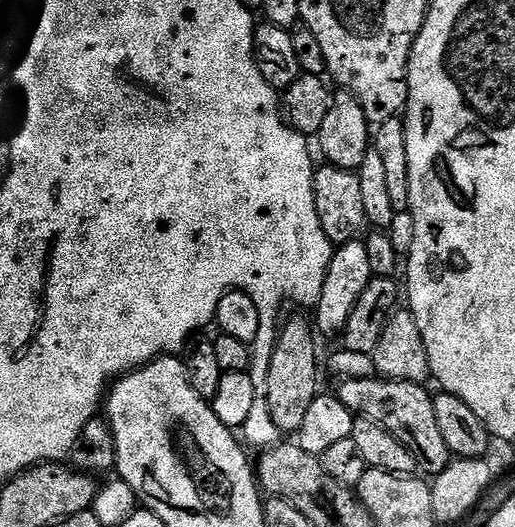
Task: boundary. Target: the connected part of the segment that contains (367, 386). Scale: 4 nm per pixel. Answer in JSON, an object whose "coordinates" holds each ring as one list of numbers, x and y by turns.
{"coordinates":[[376,375,369,379,340,380,338,384,337,396,341,399,341,403,345,403,345,407,349,407,352,413,359,417,368,417,369,420,385,427,385,431,392,433,415,456,416,466,420,470,424,469,422,470,424,474,434,475,445,471,445,467,451,465,453,454,449,451,449,447,445,447,445,439,437,427,437,415,433,411,434,396,430,392,427,394,420,382,388,381,387,378]]}

